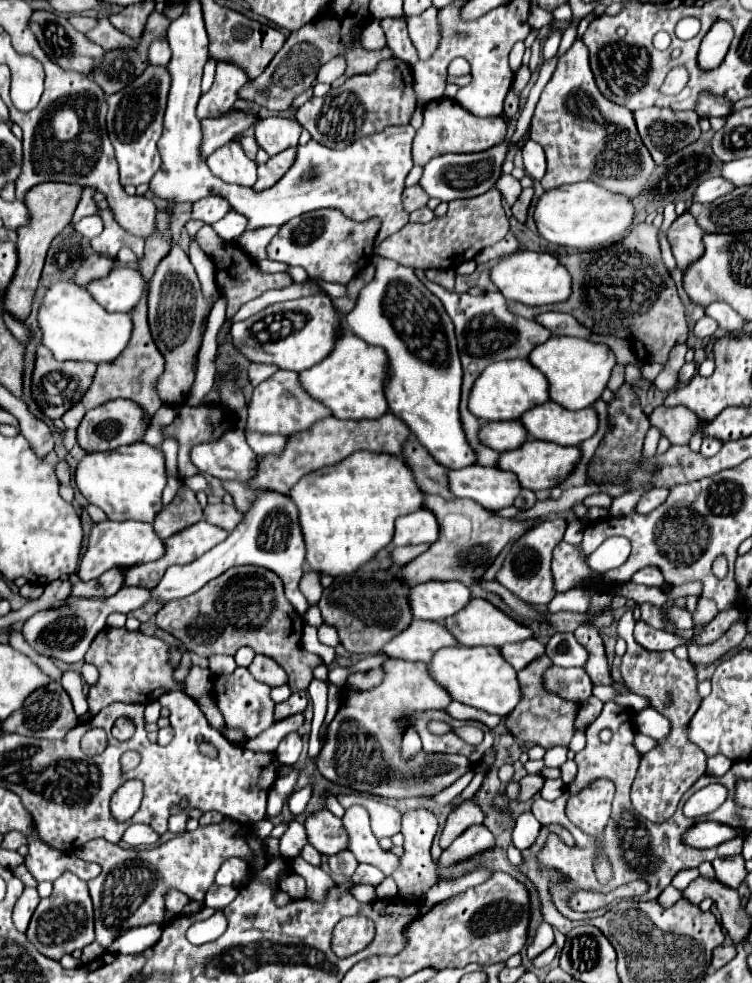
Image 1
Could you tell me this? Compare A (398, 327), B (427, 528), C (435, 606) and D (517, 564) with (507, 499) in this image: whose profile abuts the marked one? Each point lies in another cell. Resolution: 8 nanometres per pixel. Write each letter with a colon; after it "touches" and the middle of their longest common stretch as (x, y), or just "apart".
A: touches (462, 466)
B: apart
C: apart
D: apart

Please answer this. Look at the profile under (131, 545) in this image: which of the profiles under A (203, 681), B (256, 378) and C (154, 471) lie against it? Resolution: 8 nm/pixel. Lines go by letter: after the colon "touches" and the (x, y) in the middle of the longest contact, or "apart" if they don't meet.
A: apart
B: apart
C: touches (128, 520)

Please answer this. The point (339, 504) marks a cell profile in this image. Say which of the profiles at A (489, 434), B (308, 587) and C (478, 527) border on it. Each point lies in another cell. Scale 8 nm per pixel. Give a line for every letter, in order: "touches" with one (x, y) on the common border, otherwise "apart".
A: apart
B: touches (313, 570)
C: touches (422, 499)

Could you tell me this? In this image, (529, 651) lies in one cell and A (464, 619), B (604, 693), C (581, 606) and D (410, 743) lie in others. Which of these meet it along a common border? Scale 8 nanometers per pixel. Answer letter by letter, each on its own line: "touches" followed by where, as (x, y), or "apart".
A: touches (515, 641)
B: apart
C: apart
D: apart

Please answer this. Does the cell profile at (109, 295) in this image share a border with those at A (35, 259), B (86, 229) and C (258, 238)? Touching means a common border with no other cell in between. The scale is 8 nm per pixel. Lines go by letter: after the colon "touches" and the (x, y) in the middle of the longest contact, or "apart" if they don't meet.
A: apart
B: apart
C: apart

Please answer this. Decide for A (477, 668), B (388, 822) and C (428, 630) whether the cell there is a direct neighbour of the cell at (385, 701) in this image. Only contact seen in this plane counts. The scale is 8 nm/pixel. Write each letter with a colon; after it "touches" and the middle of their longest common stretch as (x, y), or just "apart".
A: touches (438, 684)
B: touches (370, 793)
C: touches (409, 660)

